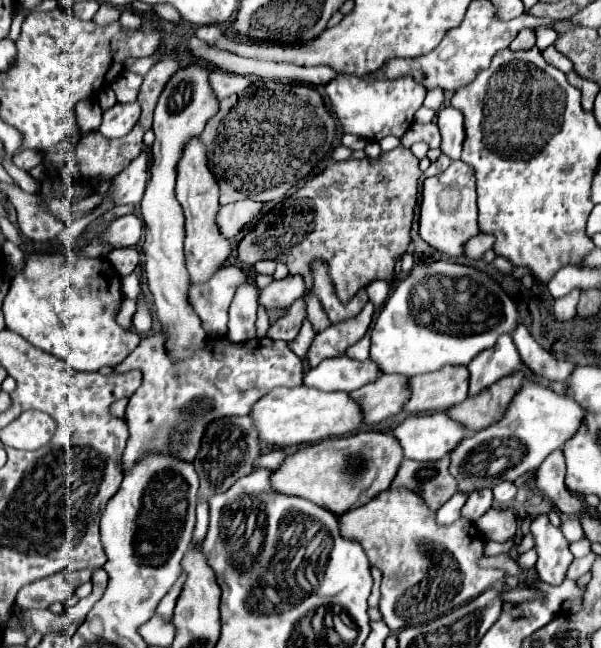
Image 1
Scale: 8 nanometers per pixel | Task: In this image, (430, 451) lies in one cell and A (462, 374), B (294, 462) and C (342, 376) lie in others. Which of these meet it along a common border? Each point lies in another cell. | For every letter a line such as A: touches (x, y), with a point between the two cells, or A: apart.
A: touches (427, 411)
B: touches (398, 444)
C: apart

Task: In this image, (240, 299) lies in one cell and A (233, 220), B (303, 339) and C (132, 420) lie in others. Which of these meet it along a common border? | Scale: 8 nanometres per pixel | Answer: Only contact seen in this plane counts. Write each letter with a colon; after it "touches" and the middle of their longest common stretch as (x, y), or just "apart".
A: apart
B: apart
C: touches (242, 342)

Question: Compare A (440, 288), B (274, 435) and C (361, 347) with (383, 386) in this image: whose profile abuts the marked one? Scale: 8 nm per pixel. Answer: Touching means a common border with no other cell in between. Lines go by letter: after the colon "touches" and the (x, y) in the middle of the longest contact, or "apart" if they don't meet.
A: touches (397, 373)
B: touches (360, 408)
C: apart

